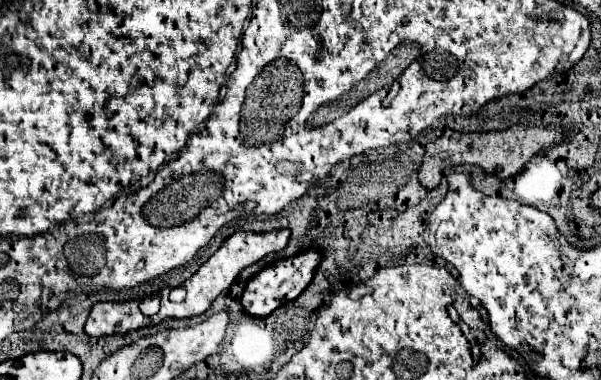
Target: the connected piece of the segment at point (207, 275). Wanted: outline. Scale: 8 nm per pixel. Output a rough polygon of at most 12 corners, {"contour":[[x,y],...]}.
{"contour":[[288,230],[236,232],[184,282],[160,292],[156,322],[204,314],[238,274],[288,244]]}

